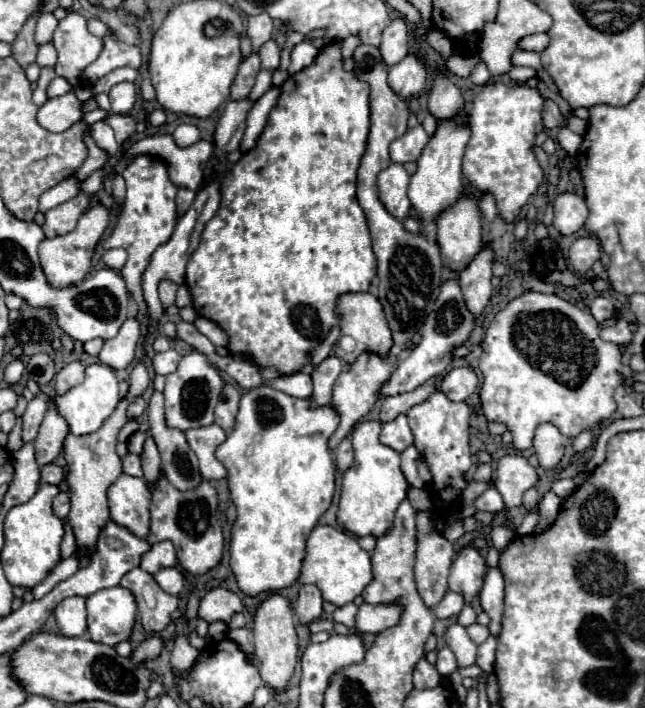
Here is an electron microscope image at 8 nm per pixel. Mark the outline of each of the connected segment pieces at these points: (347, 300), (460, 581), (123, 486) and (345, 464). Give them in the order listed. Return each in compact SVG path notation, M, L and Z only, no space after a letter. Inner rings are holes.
M344 294L338 302L338 314L340 314L341 336L336 343L335 355L348 364L352 364L360 354L372 352L372 354L384 354L392 348L392 332L386 322L382 304L370 294Z
M472 546L462 548L462 552L458 554L458 558L454 560L452 570L450 570L450 578L448 578L450 590L464 594L466 602L470 604L472 598L478 596L478 592L482 588L486 570L488 568L486 568L484 556L476 548L472 548Z
M120 474L108 488L110 518L146 538L150 532L150 490L144 478Z
M344 438L340 442L340 446L334 450L334 458L336 458L336 466L340 472L346 472L352 462L354 462L354 452L352 452L352 442L350 438Z

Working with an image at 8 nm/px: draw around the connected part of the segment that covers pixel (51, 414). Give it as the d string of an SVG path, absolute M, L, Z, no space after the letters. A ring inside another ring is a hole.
M50 408L40 426L40 432L34 440L36 464L46 466L46 464L54 462L56 456L62 452L62 444L64 444L66 436L68 436L66 420L60 414L56 414L56 410Z

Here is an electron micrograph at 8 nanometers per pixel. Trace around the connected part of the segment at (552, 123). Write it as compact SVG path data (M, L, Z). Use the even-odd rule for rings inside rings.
M544 100L544 110L542 110L542 124L546 130L558 128L562 124L562 114L558 106L552 100Z

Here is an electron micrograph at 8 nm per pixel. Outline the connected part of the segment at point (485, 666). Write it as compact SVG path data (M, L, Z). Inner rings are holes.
M484 642L478 646L476 664L487 673L493 671L497 642Z

